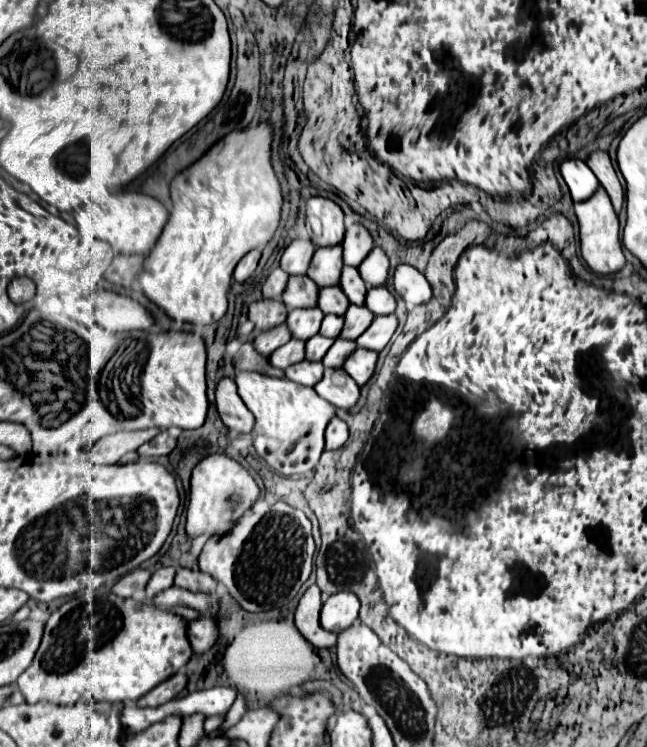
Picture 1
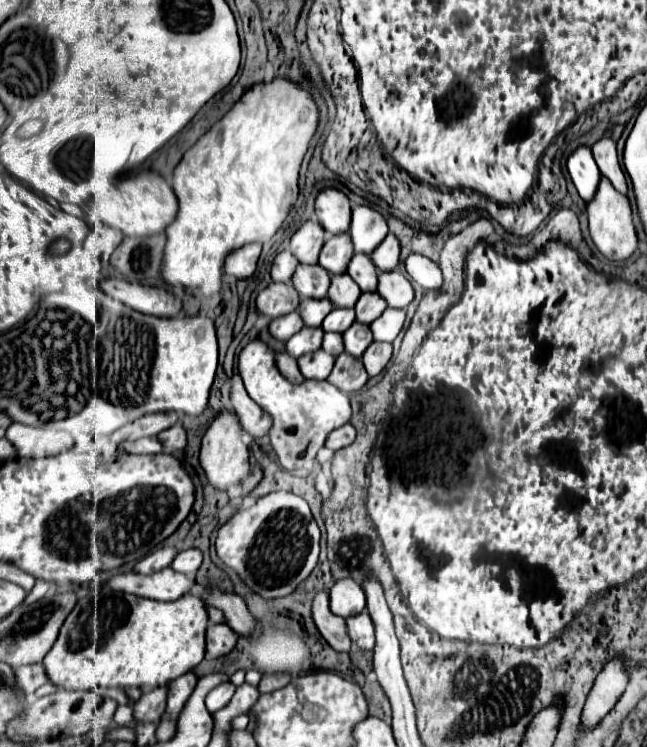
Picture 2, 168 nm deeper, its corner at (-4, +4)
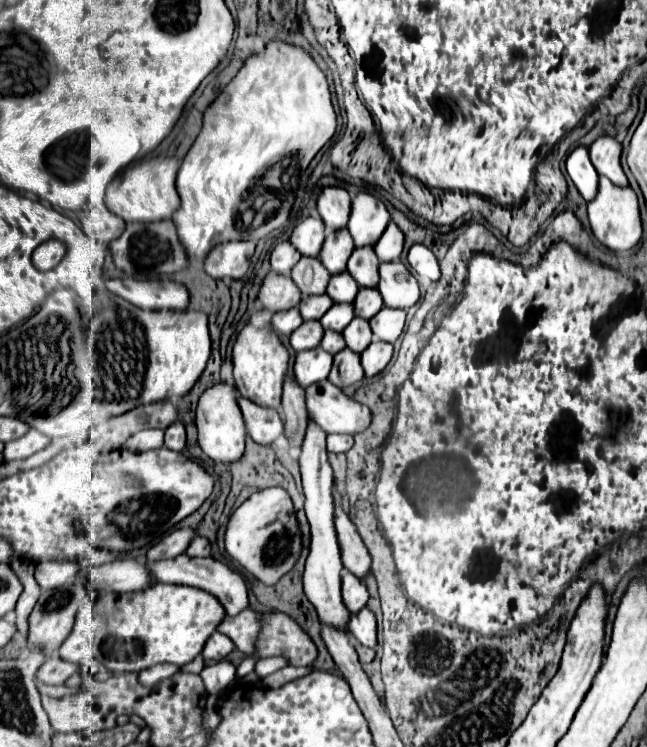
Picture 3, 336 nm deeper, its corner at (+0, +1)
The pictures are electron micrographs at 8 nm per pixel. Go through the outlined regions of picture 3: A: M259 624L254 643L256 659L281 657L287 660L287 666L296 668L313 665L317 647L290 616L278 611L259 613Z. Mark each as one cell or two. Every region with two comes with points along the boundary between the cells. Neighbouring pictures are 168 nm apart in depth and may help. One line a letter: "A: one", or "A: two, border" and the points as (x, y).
A: one

